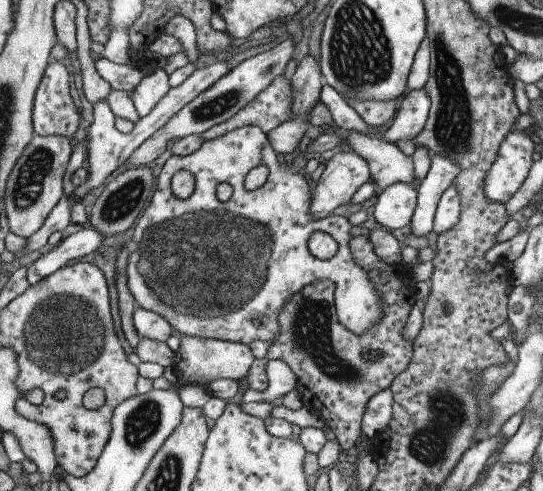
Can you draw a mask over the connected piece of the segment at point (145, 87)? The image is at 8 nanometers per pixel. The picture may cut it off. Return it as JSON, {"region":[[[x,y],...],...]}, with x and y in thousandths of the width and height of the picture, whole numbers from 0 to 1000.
{"region":[[[300,141],[273,143],[263,163],[241,187],[239,200],[254,232],[265,236],[278,228],[287,208],[293,208],[293,202],[298,202],[311,181],[309,153]]]}

